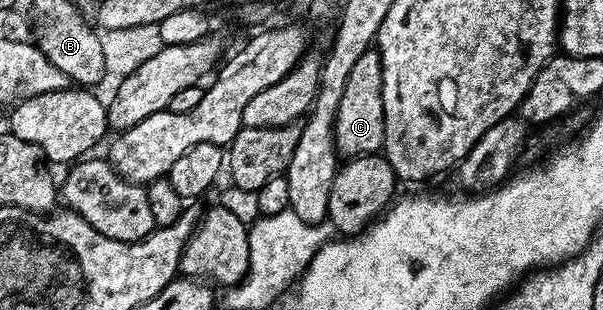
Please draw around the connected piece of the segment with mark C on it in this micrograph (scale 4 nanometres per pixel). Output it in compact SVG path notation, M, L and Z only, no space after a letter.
M376 50L360 54L348 73L344 95L340 98L338 113L334 116L334 145L342 158L372 156L383 151L384 98L382 97L382 55Z

